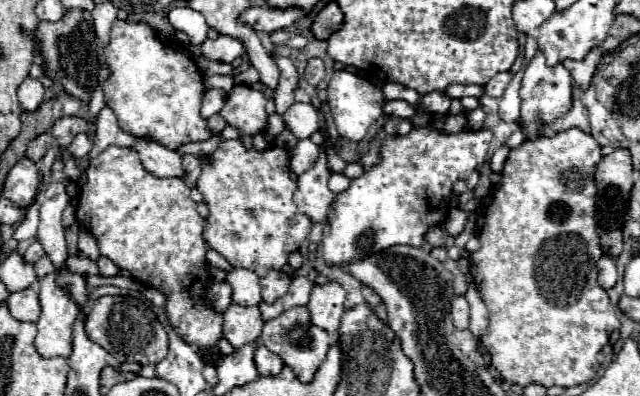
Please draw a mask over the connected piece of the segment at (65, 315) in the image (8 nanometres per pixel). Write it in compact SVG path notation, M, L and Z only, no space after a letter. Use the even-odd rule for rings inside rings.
M46 274L40 280L40 306L42 314L38 318L38 336L36 336L36 350L42 358L54 356L70 356L72 352L72 324L80 314L80 306L70 298L70 294L56 282L58 274Z

